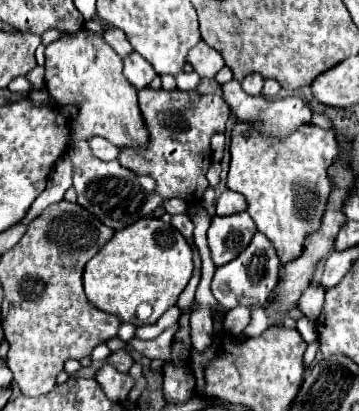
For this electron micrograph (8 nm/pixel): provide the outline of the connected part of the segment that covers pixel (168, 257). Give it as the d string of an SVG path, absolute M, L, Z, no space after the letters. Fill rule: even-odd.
M142 218L118 230L100 248L100 252L86 264L82 280L86 298L96 308L116 314L122 322L141 326L154 324L178 302L180 292L192 278L192 270L192 248L186 238L164 220Z

